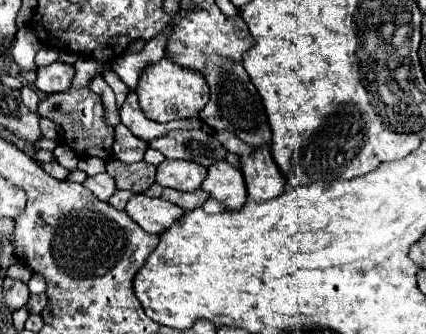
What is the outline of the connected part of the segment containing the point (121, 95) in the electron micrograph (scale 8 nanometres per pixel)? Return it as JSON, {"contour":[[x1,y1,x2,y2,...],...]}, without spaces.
{"contour":[[113,70,103,72,102,76,107,84,109,84,109,86,113,89,116,96,117,108,120,110,128,94,127,85,119,78,119,76,117,76]]}

